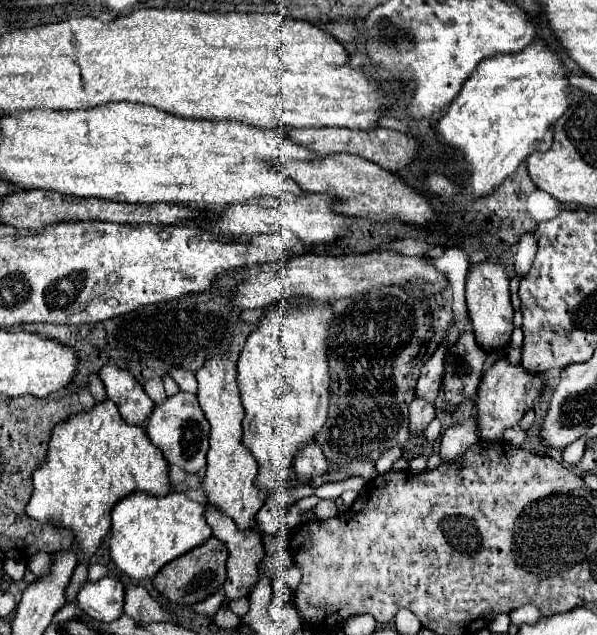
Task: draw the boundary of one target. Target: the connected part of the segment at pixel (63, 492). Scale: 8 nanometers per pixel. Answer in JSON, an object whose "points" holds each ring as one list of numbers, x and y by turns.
{"points":[[105,399,103,403,97,403,89,413,75,415,55,427,49,443,47,463,43,463,33,473,33,497,27,503,27,513,31,515,31,519,37,519,41,523,49,522,73,531,81,551,91,557,111,529,111,509,115,507,115,503,137,491,165,497,169,493,167,461,163,453,147,439,147,433,139,425,127,425,119,415,117,405]]}

